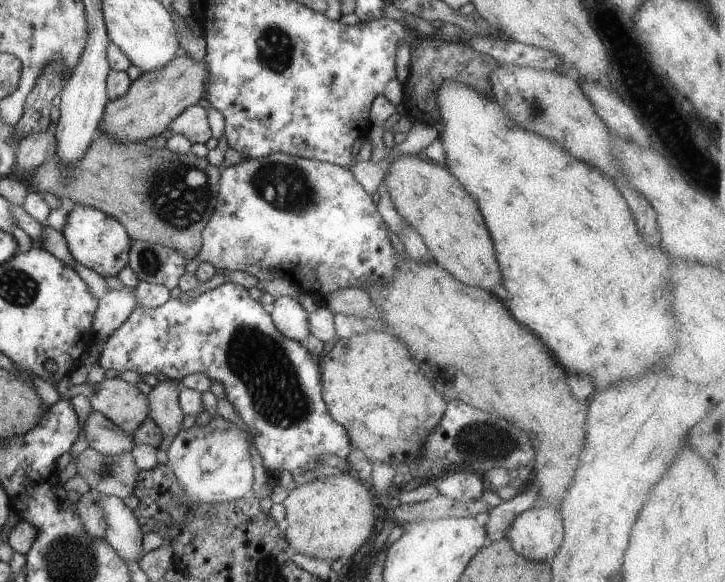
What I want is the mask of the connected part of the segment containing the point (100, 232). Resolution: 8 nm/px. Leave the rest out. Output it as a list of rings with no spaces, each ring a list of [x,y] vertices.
[[[82,204],[71,206],[66,218],[66,226],[61,232],[66,238],[68,248],[74,260],[83,266],[98,272],[104,278],[118,276],[124,266],[129,264],[131,238],[122,226],[122,222],[94,207]]]

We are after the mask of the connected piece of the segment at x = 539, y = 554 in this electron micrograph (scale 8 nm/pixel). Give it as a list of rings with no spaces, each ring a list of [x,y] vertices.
[[[532,506],[530,509],[521,512],[510,528],[506,530],[505,537],[509,539],[512,550],[528,556],[532,560],[550,560],[554,558],[554,554],[558,552],[558,546],[562,544],[562,536],[564,536],[563,520],[561,513],[556,508],[546,508]]]

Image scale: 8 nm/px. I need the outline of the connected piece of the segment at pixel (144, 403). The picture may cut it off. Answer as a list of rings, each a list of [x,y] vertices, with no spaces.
[[[120,377],[105,378],[100,383],[71,385],[61,399],[70,400],[80,394],[88,398],[94,411],[112,420],[126,434],[133,435],[149,416],[148,396]]]

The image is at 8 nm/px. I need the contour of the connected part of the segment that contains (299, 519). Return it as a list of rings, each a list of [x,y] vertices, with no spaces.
[[[348,472],[325,476],[319,480],[312,480],[308,484],[299,485],[286,495],[281,505],[286,509],[283,532],[290,549],[310,558],[329,562],[341,559],[349,562],[375,530],[374,502],[372,502],[369,485],[362,480],[355,480],[348,475]]]

